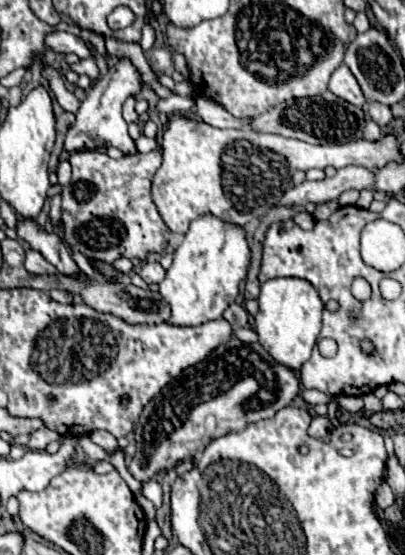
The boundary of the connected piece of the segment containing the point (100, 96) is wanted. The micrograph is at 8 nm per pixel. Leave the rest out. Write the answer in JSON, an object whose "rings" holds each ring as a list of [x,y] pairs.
{"rings":[[[120,58],[106,76],[102,76],[88,92],[88,96],[82,100],[82,106],[76,114],[76,124],[70,128],[64,148],[66,152],[76,150],[96,150],[100,146],[114,146],[122,150],[124,154],[134,154],[136,144],[128,134],[126,122],[122,118],[122,104],[130,96],[138,96],[144,88],[142,76],[138,74],[138,68],[130,62],[130,58]]]}

